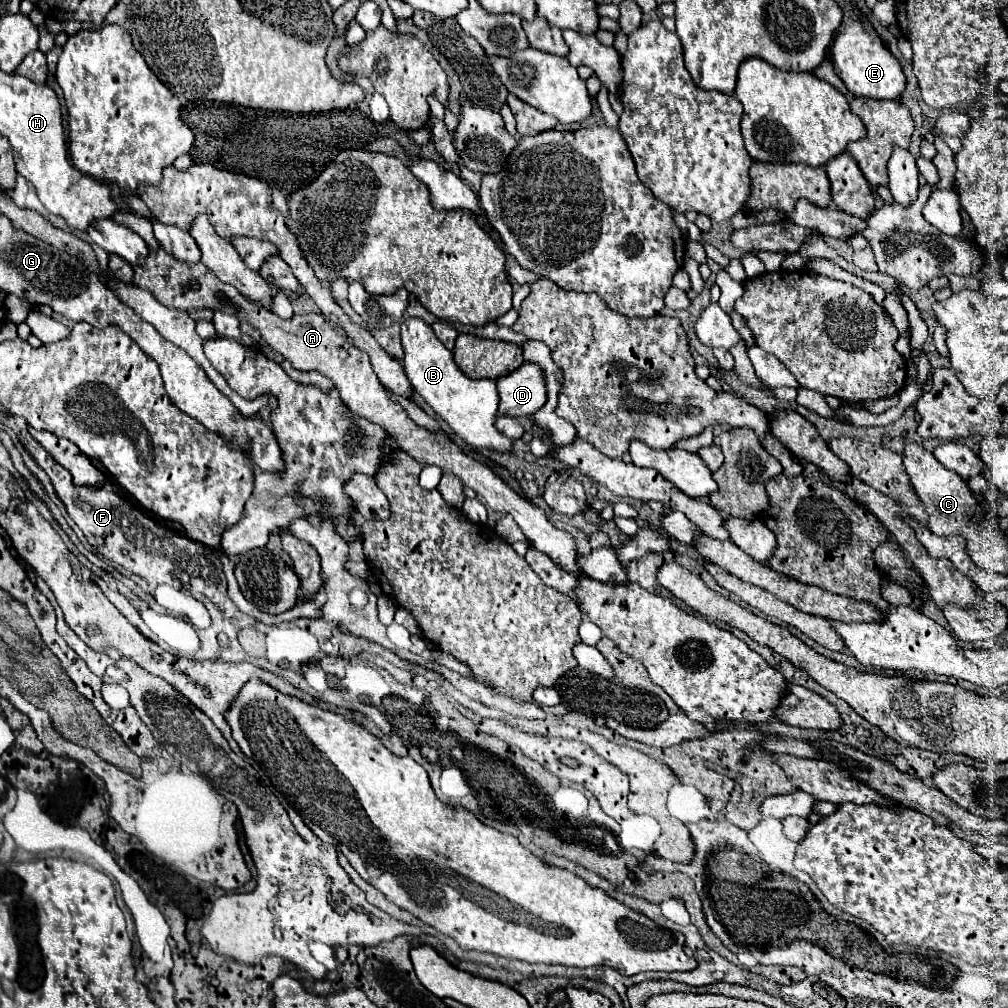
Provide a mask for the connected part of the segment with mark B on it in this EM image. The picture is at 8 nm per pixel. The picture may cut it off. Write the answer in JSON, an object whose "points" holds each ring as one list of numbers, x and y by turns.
{"points":[[408,318,402,322,402,348,404,348,404,370,412,388,426,400,426,404,474,448,492,448,496,452,510,452,512,440,494,428,498,412,498,390,496,382,482,378,468,378,454,362,452,352,436,338,432,328,422,318]]}

